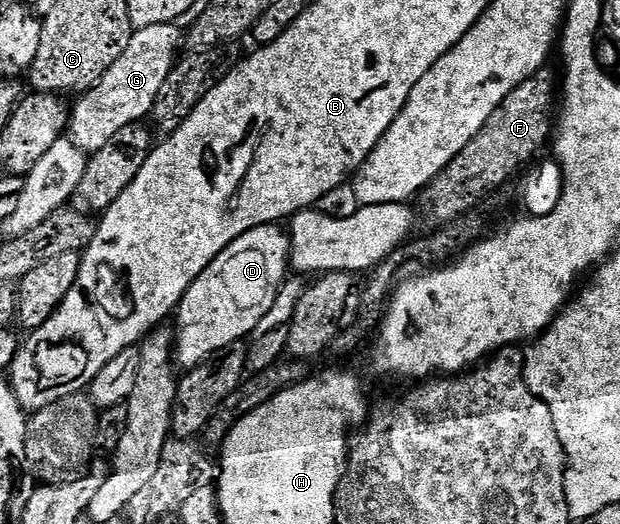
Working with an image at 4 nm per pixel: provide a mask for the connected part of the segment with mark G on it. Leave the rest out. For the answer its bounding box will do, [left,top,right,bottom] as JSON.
[67,23,183,155]

